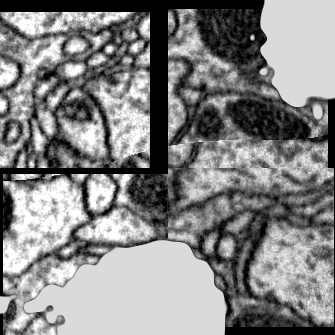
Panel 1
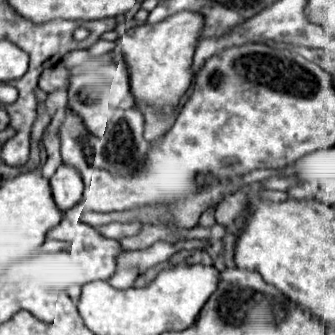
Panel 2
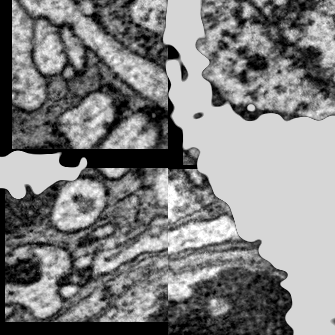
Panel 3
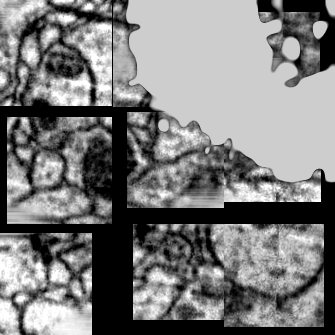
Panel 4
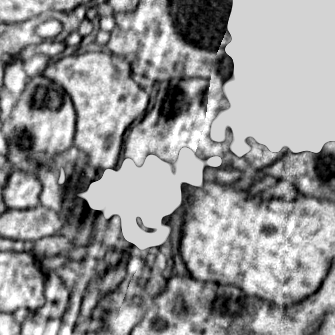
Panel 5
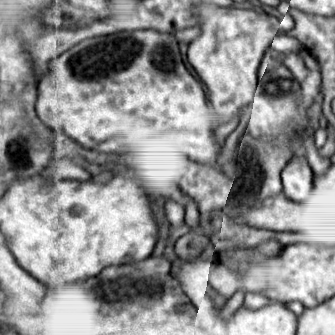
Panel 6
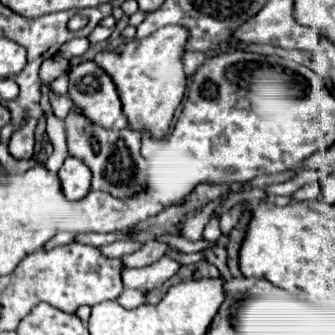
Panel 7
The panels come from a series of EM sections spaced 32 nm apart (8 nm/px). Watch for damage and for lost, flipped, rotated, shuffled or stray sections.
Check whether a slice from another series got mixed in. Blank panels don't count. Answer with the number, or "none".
3

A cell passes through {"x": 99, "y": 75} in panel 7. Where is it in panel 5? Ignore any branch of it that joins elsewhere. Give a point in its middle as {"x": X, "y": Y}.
{"x": 41, "y": 126}

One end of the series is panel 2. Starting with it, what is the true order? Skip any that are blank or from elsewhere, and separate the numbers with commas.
2, 7, 1, 6, 4, 5

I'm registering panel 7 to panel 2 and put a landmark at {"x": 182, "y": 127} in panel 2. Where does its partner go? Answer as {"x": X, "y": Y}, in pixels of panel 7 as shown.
{"x": 178, "y": 141}

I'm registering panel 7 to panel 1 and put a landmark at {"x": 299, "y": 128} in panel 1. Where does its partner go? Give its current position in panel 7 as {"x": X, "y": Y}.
{"x": 300, "y": 81}

